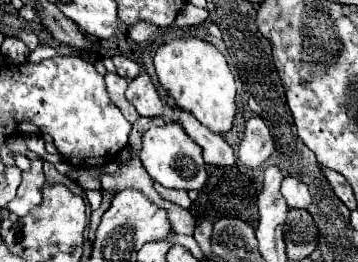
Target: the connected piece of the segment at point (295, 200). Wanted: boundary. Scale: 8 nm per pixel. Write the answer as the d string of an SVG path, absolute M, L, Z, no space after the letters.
M286 176L282 182L282 196L290 204L290 208L308 208L312 204L310 190L304 182L300 182L294 176Z

